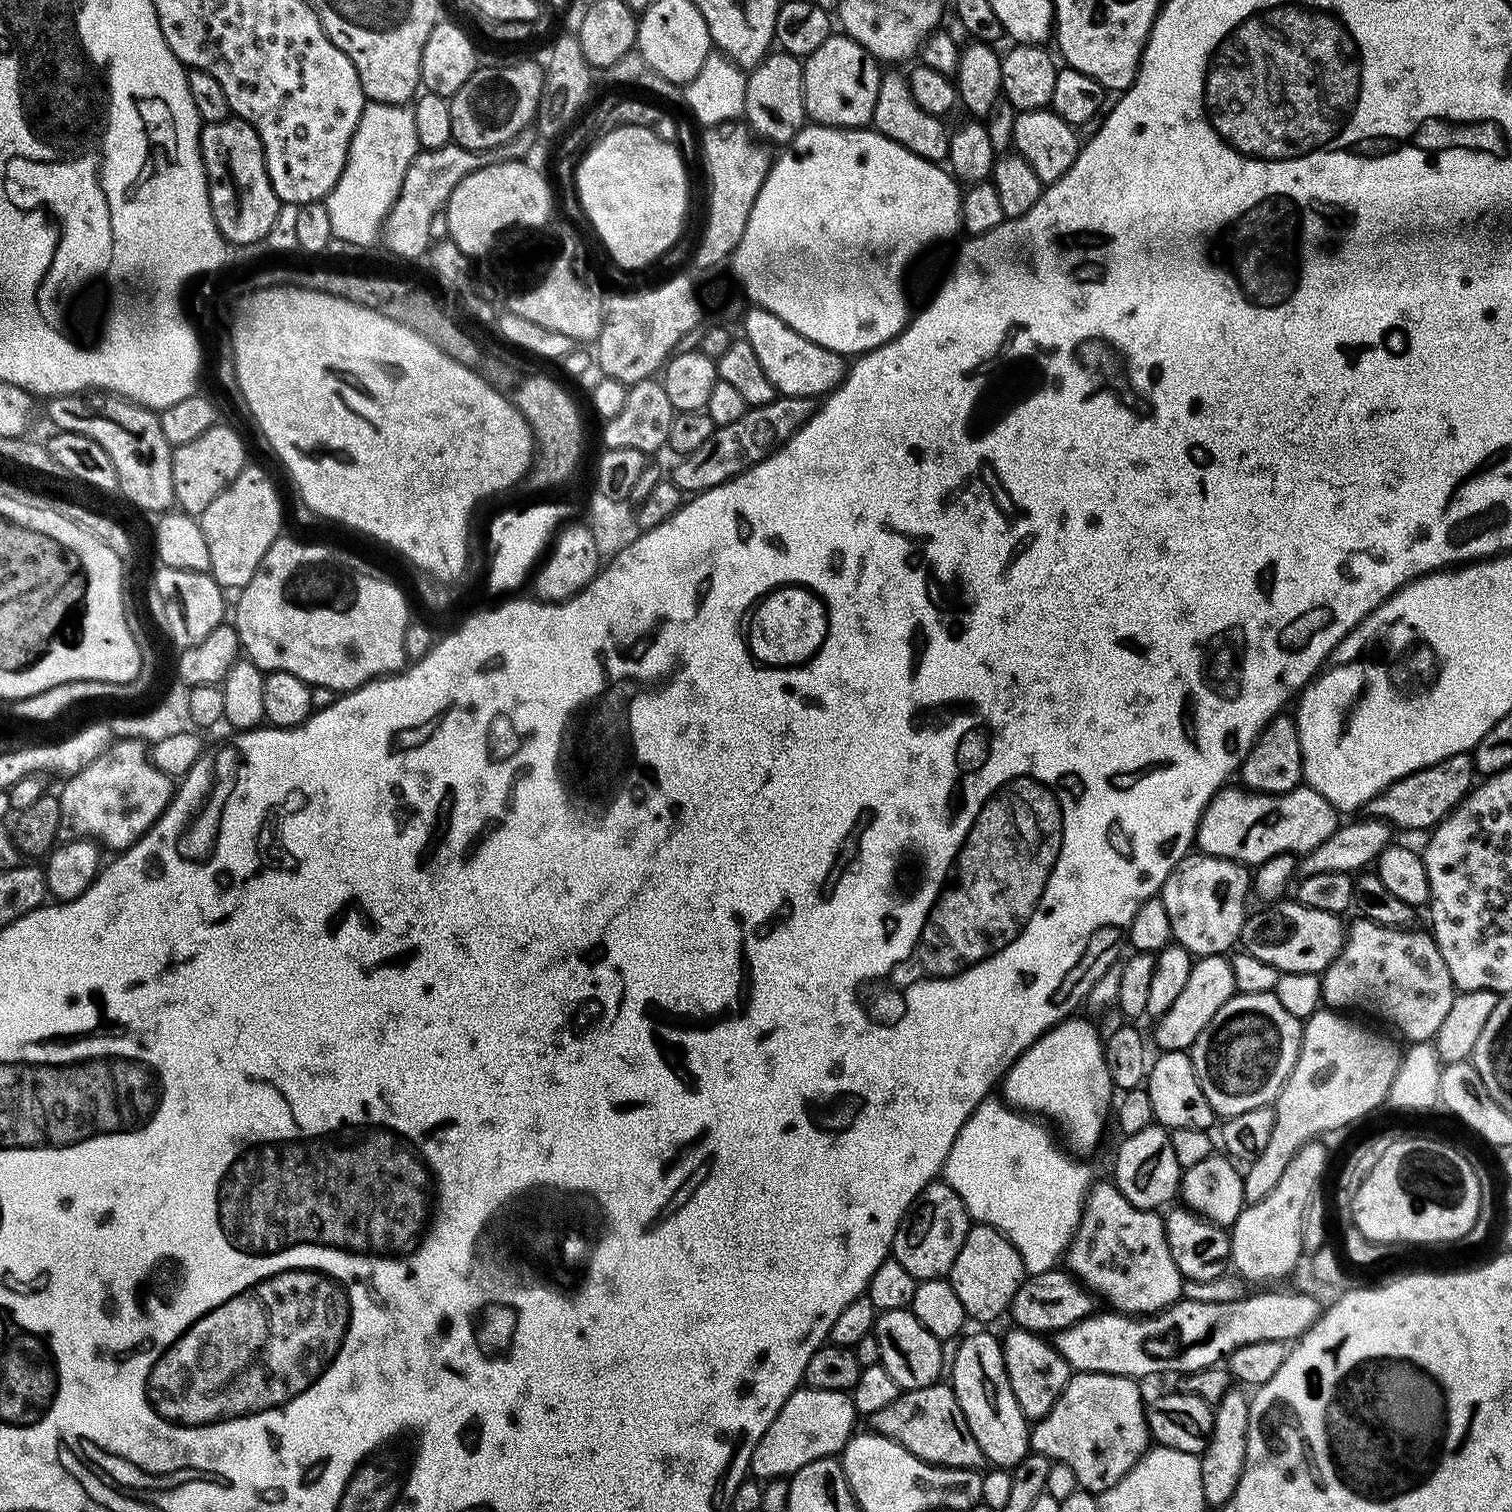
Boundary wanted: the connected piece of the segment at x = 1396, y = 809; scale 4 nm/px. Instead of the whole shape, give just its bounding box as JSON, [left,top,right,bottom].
[1366,753,1475,830]

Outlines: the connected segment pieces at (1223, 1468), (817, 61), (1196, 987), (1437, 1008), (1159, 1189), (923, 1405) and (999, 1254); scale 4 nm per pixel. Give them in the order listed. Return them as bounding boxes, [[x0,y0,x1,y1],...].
[[1200,1390,1248,1506],[803,34,881,128],[1151,954,1237,1052],[1320,919,1458,1042],[1116,1122,1182,1209],[870,1382,986,1470],[946,1223,1025,1320]]

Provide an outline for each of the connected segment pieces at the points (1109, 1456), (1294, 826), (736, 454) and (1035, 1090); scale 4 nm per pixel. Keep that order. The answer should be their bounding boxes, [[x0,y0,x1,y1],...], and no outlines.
[[1031,1372,1150,1494],[1195,786,1338,866],[671,395,813,494],[1002,1018,1114,1149]]

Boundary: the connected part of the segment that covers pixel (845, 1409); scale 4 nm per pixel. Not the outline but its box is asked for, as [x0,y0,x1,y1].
[751,1386,858,1482]

